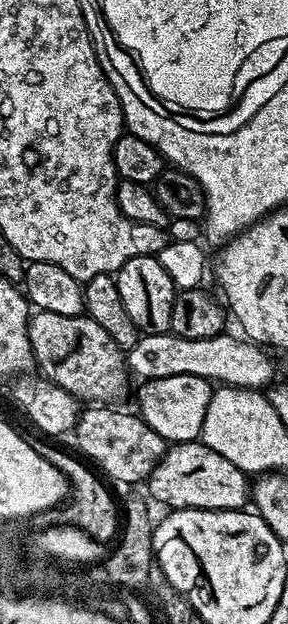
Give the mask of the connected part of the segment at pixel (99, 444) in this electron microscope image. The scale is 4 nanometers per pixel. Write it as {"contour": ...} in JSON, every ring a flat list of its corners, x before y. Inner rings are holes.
{"contour":[[87,406,80,411,79,421,73,429,73,437,79,443,82,455,108,481,139,480,146,481,157,462,167,451,169,444,159,437,142,416,131,412,118,412,115,406]]}

